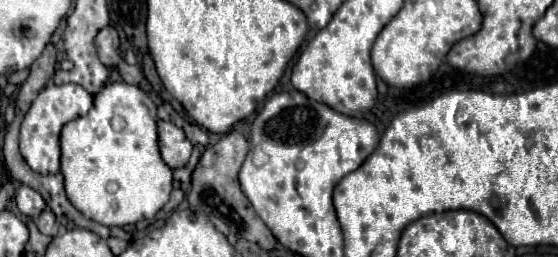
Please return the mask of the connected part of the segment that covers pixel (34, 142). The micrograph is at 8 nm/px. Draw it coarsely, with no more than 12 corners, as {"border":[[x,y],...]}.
{"border":[[49,84],[21,124],[19,148],[39,174],[57,174],[63,124],[87,114],[79,84]]}

